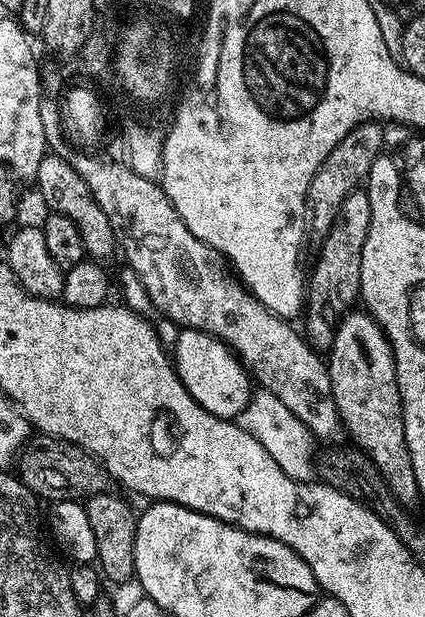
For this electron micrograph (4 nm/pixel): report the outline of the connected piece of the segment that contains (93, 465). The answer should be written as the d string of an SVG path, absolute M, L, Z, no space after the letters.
M39 434L30 441L26 452L21 458L21 461L23 460L21 479L35 493L36 497L42 498L44 501L46 501L45 499L47 502L57 500L82 501L84 498L112 491L113 477L111 473L103 467L96 457L86 452L79 444Z

